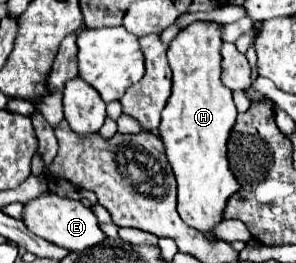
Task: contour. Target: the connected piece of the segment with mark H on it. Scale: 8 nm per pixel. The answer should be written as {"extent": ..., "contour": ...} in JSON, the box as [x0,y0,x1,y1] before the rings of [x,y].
{"extent":[159,20,239,238],"contour":[[[197,20],[171,40],[167,60],[173,70],[173,90],[159,126],[167,160],[177,176],[179,214],[189,226],[207,232],[211,238],[215,238],[213,226],[221,222],[229,196],[239,190],[239,182],[227,162],[227,138],[235,124],[237,108],[231,88],[221,82],[221,46],[223,24],[219,22]]]}

